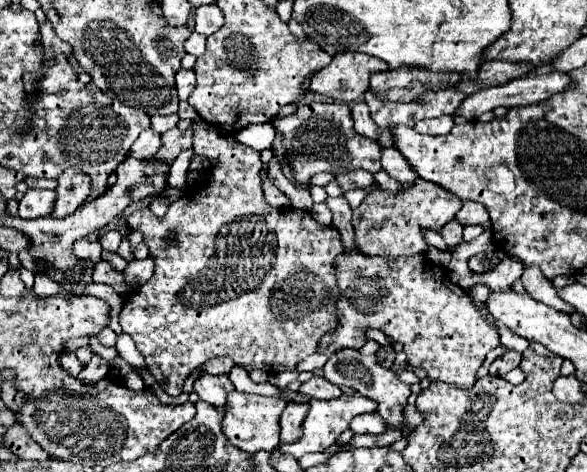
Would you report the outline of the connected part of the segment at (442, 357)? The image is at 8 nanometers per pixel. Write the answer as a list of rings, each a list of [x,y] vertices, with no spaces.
[[[353,248],[351,252],[343,252],[337,256],[335,262],[335,274],[339,282],[339,300],[337,300],[337,328],[325,338],[321,338],[321,346],[317,352],[297,364],[297,370],[315,370],[323,368],[327,358],[341,350],[341,348],[361,348],[365,344],[365,332],[369,328],[385,332],[395,342],[403,344],[403,350],[407,354],[407,360],[415,368],[423,368],[427,372],[429,380],[441,380],[457,388],[471,390],[471,386],[477,380],[477,370],[483,364],[485,356],[497,348],[499,342],[499,330],[489,320],[481,316],[481,312],[475,308],[471,298],[463,288],[453,284],[447,276],[447,270],[437,264],[427,264],[425,254],[415,254],[409,258],[365,258],[365,254],[357,252]]]

